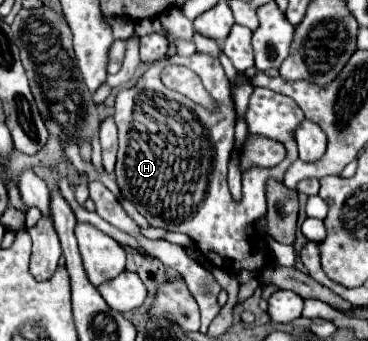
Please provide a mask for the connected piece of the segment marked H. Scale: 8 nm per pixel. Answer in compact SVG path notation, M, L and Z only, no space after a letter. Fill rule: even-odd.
M195 52L189 58L173 56L155 62L139 78L137 86L121 90L115 98L115 124L119 128L115 174L123 196L137 206L151 226L187 234L205 258L231 274L239 274L243 268L249 268L257 276L269 262L267 244L255 228L255 222L267 212L267 180L275 178L283 182L287 166L297 160L293 134L305 116L303 110L297 108L295 100L279 92L271 92L269 88L255 88L245 118L251 134L263 134L283 142L287 158L275 168L255 167L242 173L242 198L241 202L235 202L227 188L227 162L233 148L235 104L231 100L231 88L223 66L219 60L201 52ZM167 64L187 64L187 68L199 74L219 108L209 112L185 96L163 88L161 70Z

